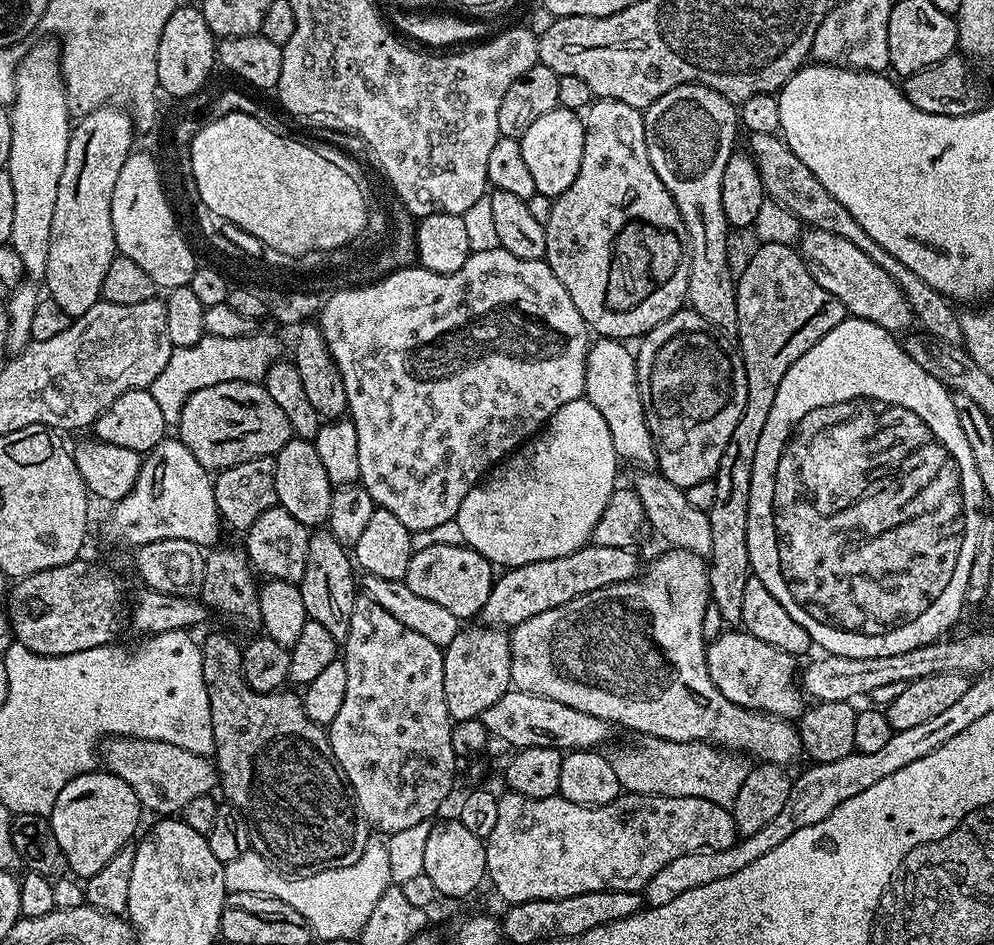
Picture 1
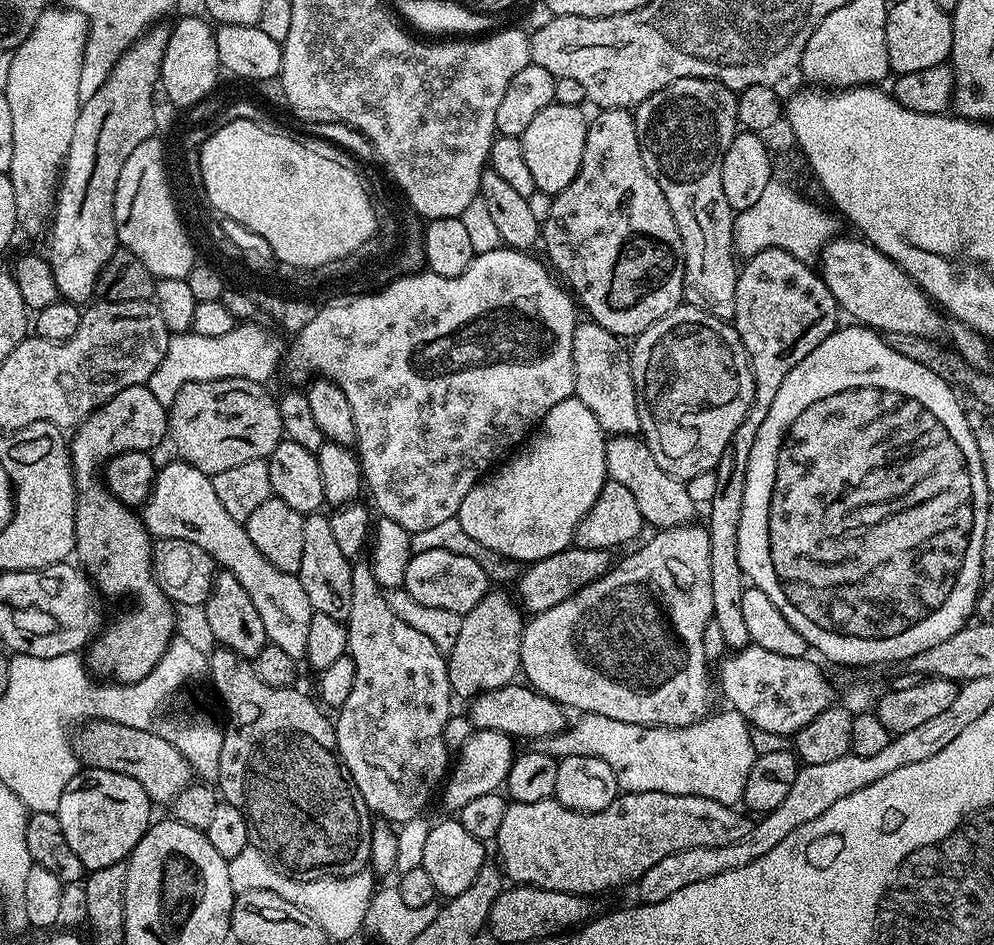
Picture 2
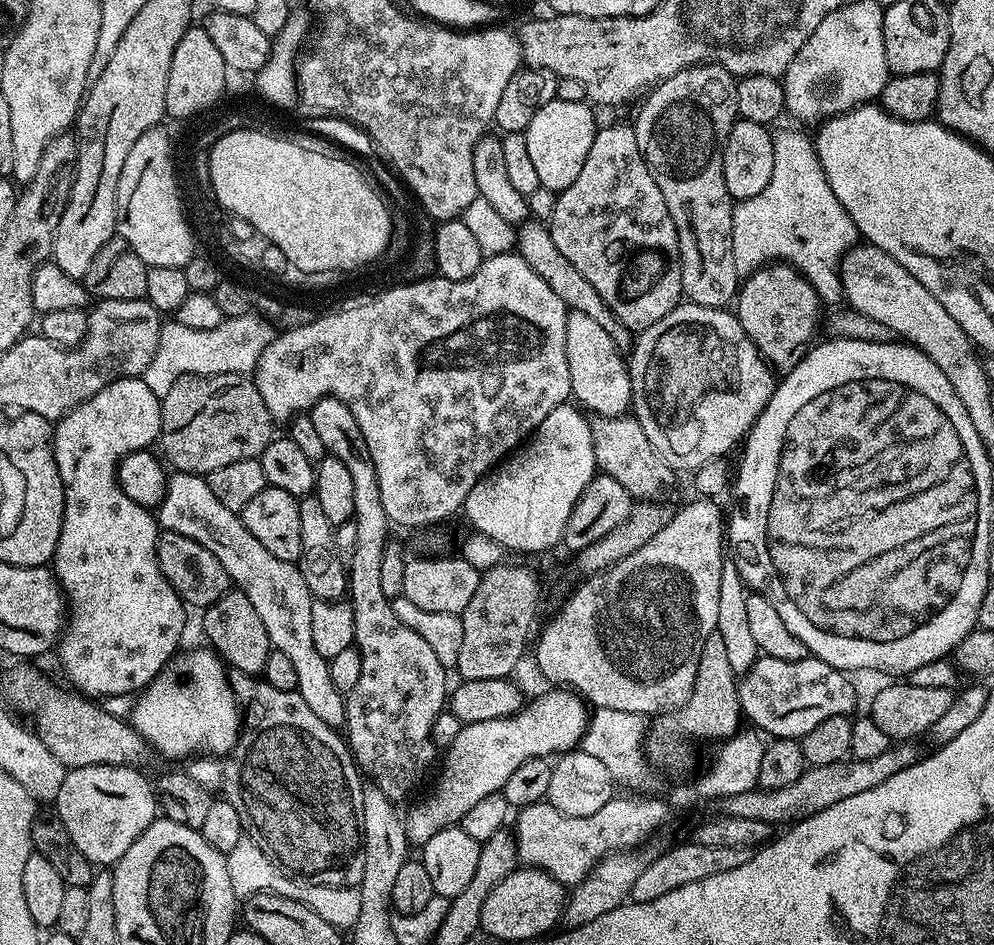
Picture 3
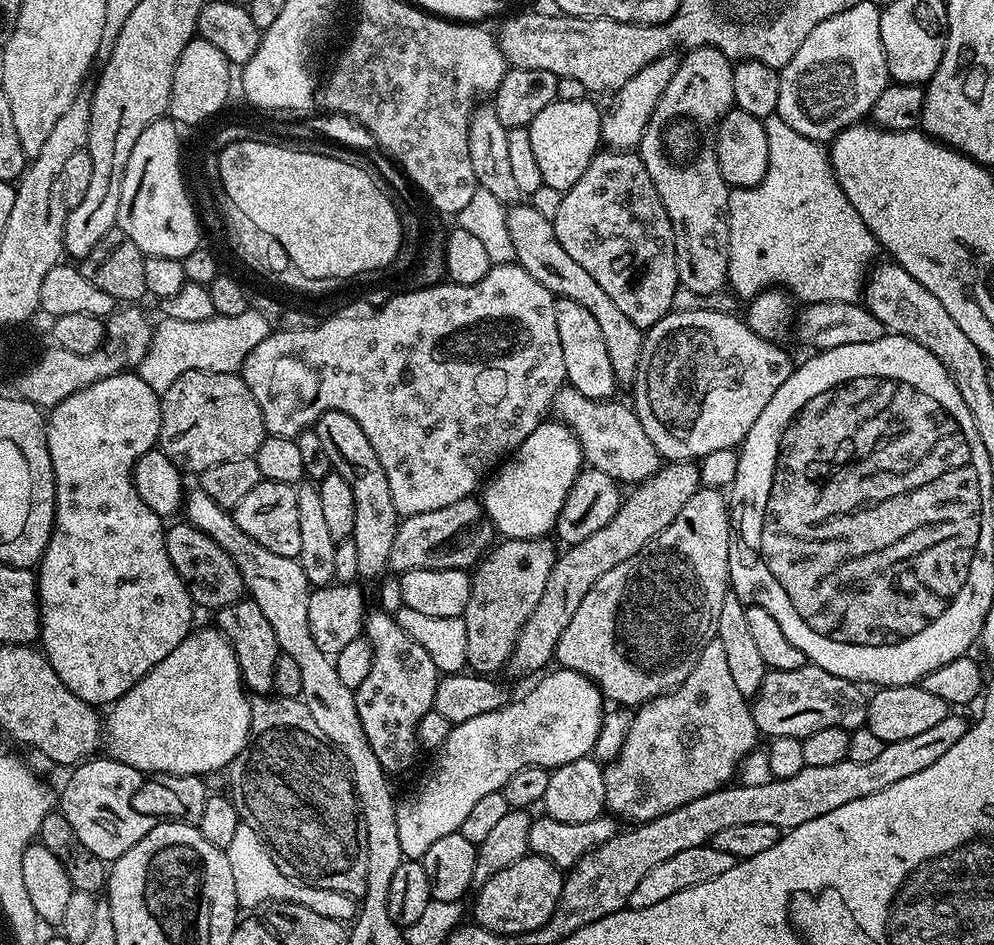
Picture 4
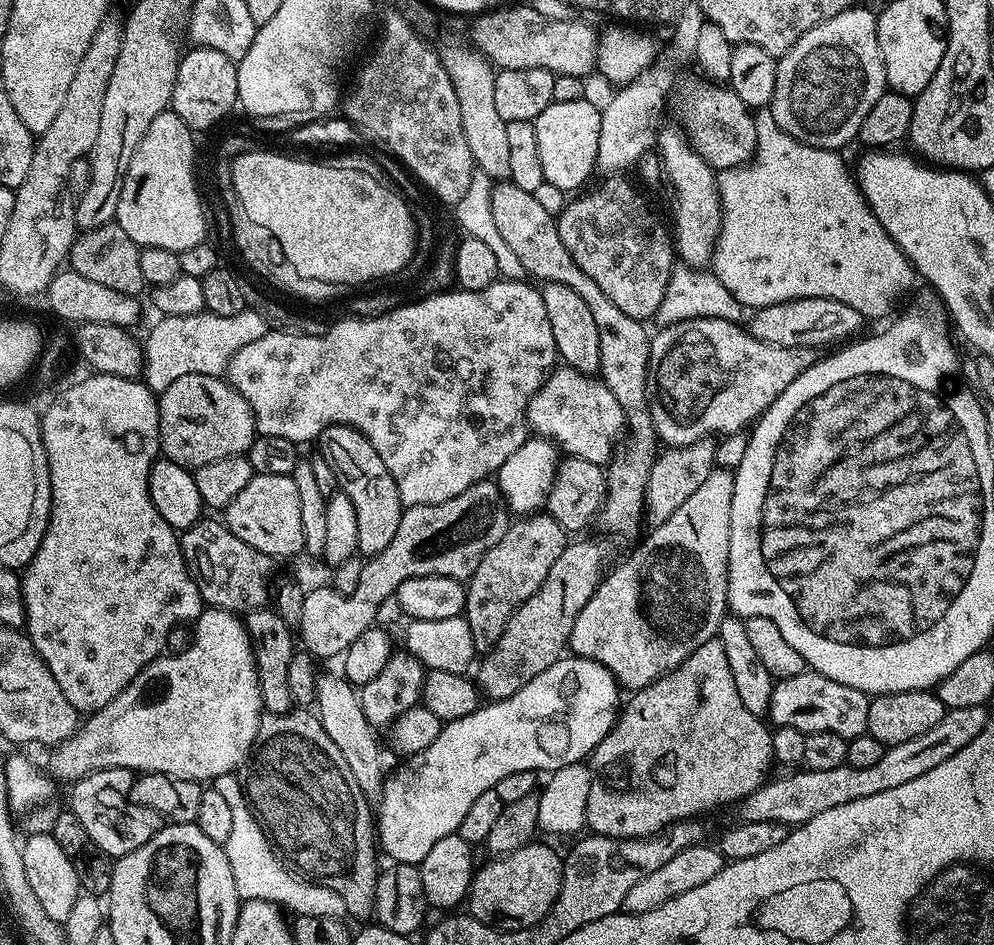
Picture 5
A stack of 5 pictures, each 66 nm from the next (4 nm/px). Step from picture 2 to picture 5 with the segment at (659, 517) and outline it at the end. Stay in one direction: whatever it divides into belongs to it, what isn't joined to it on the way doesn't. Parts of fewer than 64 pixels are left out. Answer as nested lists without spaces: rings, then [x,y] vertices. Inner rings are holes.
[[[557,366],[549,372],[530,402],[528,426],[537,437],[551,440],[561,453],[604,466],[617,451],[626,421],[618,398],[610,394],[603,380],[567,366]]]

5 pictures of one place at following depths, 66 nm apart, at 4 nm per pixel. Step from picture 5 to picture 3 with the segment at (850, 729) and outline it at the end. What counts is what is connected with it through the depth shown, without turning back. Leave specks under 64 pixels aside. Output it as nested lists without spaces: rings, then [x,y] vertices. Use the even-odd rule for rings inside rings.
[[[809,654],[798,662],[782,662],[782,658],[761,655],[738,680],[740,710],[753,720],[761,733],[772,738],[794,740],[826,722],[826,718],[851,717],[857,711],[856,692],[849,673],[822,662]]]

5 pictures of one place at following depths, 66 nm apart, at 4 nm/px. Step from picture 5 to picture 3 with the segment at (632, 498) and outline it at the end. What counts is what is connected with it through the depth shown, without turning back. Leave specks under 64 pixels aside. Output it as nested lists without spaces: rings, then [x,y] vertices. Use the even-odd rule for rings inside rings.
[[[529,219],[519,225],[515,251],[530,266],[530,270],[534,270],[534,274],[538,274],[538,278],[545,280],[546,286],[550,286],[550,290],[554,290],[554,294],[558,294],[558,298],[562,298],[565,308],[582,310],[582,314],[586,314],[589,318],[594,318],[594,322],[600,323],[602,330],[606,330],[606,334],[610,334],[610,338],[614,338],[614,342],[622,350],[631,349],[634,343],[633,333],[629,332],[628,328],[622,326],[622,322],[616,319],[612,308],[606,306],[606,302],[601,298],[600,292],[594,290],[594,286],[590,286],[590,282],[586,282],[586,278],[582,278],[582,274],[578,274],[578,270],[574,270],[574,266],[570,266],[570,261],[558,251],[558,246],[554,246],[554,238],[541,221]]]

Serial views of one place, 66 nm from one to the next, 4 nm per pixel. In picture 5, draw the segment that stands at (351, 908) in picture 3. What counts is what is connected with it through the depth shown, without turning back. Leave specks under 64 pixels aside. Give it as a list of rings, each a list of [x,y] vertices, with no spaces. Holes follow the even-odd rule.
[[[239,775],[220,776],[214,780],[214,787],[230,805],[230,838],[226,838],[222,847],[230,862],[230,874],[234,874],[234,886],[241,901],[265,900],[271,904],[279,904],[281,909],[289,913],[292,911],[296,916],[310,918],[339,920],[348,916],[346,902],[342,902],[341,896],[334,894],[334,890],[317,884],[311,879],[301,878],[295,871],[292,873],[284,869],[285,861],[278,855],[264,825],[260,823],[259,816],[252,811]]]

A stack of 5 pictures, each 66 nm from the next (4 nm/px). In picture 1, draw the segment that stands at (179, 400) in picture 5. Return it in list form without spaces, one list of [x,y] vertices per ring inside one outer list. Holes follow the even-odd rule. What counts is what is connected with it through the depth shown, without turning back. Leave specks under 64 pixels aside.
[[[235,380],[234,382],[218,382],[218,386],[206,386],[206,390],[194,390],[190,398],[182,406],[182,414],[178,421],[178,439],[184,443],[186,450],[202,462],[202,466],[209,470],[219,470],[238,466],[238,462],[250,462],[250,458],[262,458],[263,456],[275,457],[286,442],[294,439],[290,418],[282,406],[274,403],[274,398],[266,394],[263,383],[250,380]]]

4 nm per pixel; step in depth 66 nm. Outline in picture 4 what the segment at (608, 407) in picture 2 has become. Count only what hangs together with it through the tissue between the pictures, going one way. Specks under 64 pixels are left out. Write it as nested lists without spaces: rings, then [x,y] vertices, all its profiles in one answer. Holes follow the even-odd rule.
[[[557,299],[554,306],[554,318],[558,321],[558,339],[562,342],[562,362],[566,362],[567,383],[588,398],[606,400],[618,388],[614,366],[610,366],[610,354],[606,351],[606,342],[594,314],[586,306],[578,306],[573,300]]]

